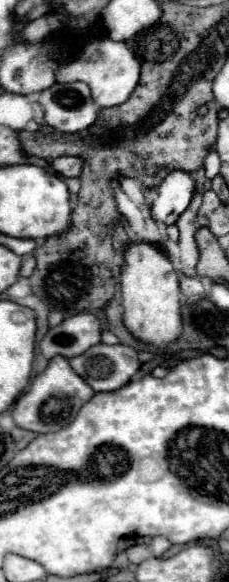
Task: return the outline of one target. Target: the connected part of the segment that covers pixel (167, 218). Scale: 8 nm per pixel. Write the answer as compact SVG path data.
M179 170L167 174L167 178L157 186L157 196L151 202L153 220L163 224L175 224L179 214L183 214L189 206L193 190L195 182L187 172Z

